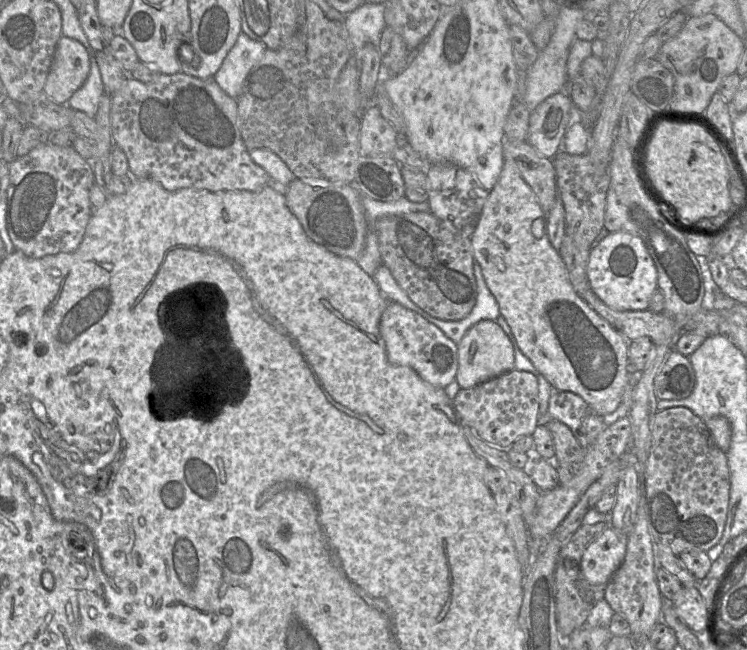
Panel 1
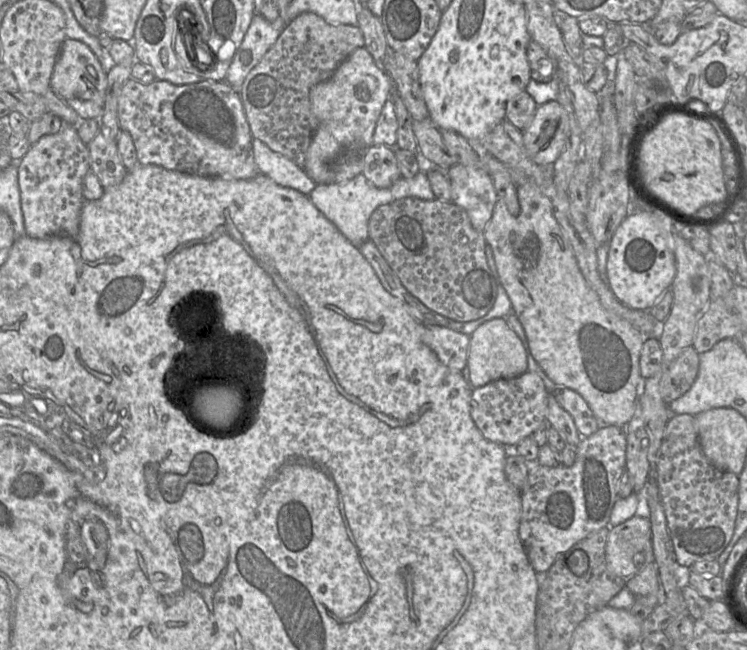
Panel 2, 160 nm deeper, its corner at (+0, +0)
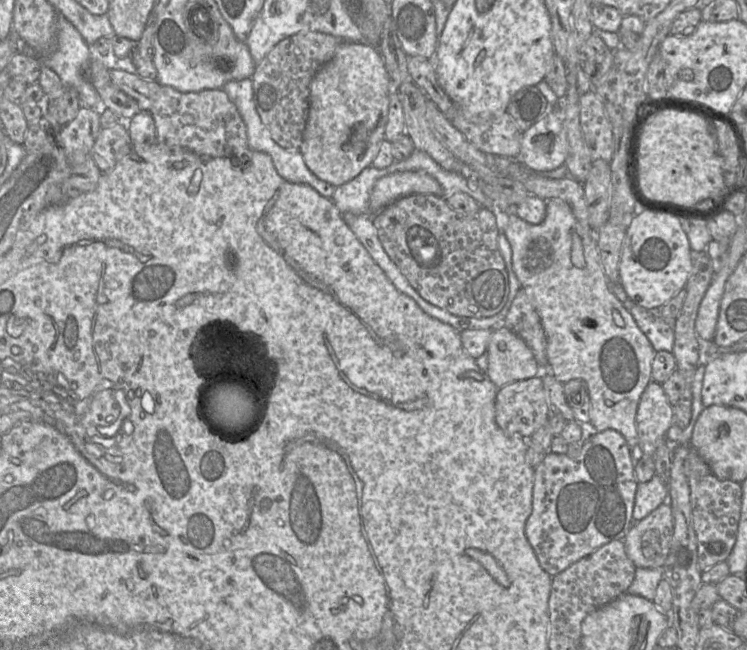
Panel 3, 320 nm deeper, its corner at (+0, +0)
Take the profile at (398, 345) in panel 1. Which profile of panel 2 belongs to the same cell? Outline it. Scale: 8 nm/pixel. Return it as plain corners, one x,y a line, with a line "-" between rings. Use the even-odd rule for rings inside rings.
424,325
422,340
451,370
466,368
470,336
443,326

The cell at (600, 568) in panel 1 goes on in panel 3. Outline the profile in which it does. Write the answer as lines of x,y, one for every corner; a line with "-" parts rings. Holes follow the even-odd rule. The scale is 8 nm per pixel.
664,502
630,528
623,540
626,554
636,568
661,568
669,554
673,532
672,509

